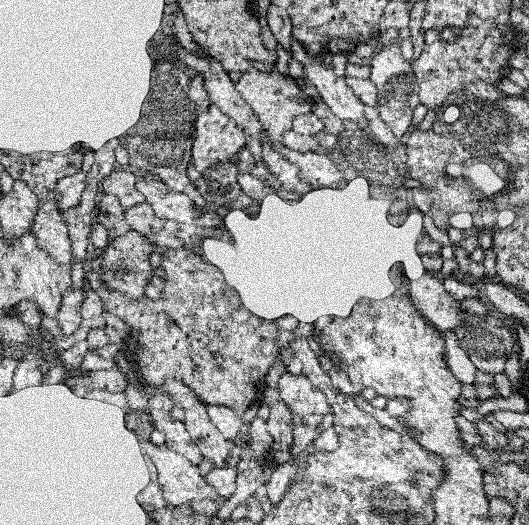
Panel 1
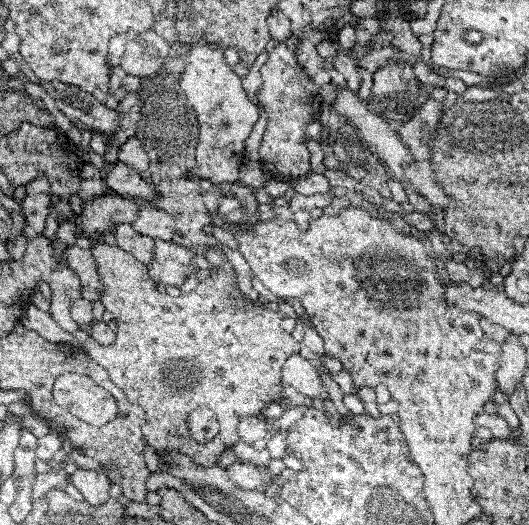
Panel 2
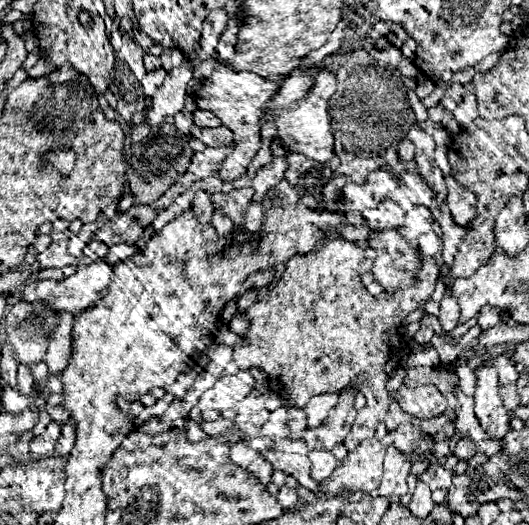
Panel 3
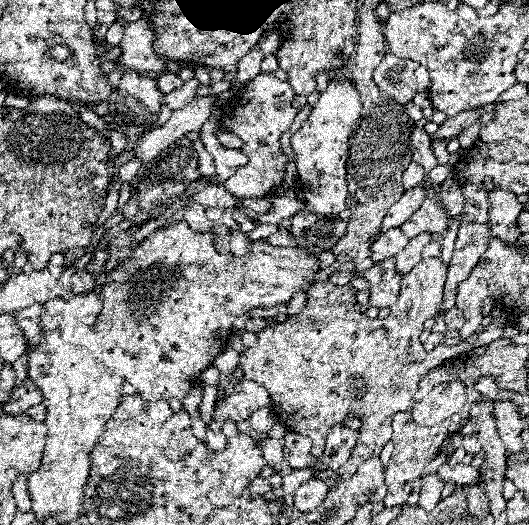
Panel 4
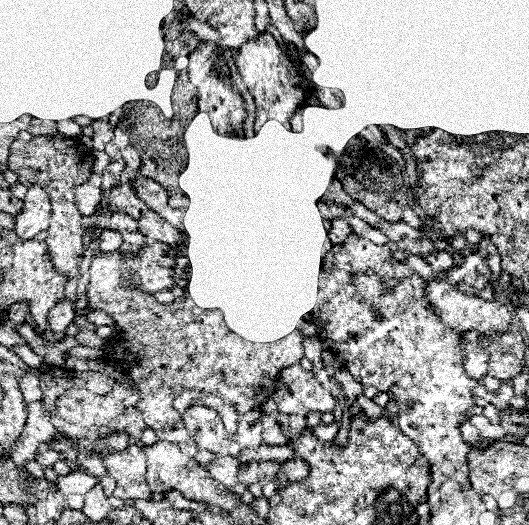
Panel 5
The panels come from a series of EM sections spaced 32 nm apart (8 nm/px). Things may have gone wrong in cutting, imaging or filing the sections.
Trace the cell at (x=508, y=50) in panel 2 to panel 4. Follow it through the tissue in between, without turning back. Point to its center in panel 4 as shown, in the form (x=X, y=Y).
(x=46, y=12)

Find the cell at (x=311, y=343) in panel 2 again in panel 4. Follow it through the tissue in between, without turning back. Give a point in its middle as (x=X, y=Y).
(x=224, y=364)

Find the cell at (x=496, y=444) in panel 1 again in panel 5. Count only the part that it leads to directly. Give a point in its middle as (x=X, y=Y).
(x=492, y=433)

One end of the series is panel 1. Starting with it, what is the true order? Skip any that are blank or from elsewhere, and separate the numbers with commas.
1, 3, 5, 4, 2

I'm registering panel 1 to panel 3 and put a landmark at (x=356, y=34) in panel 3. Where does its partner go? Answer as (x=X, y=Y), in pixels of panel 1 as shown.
(x=168, y=39)

